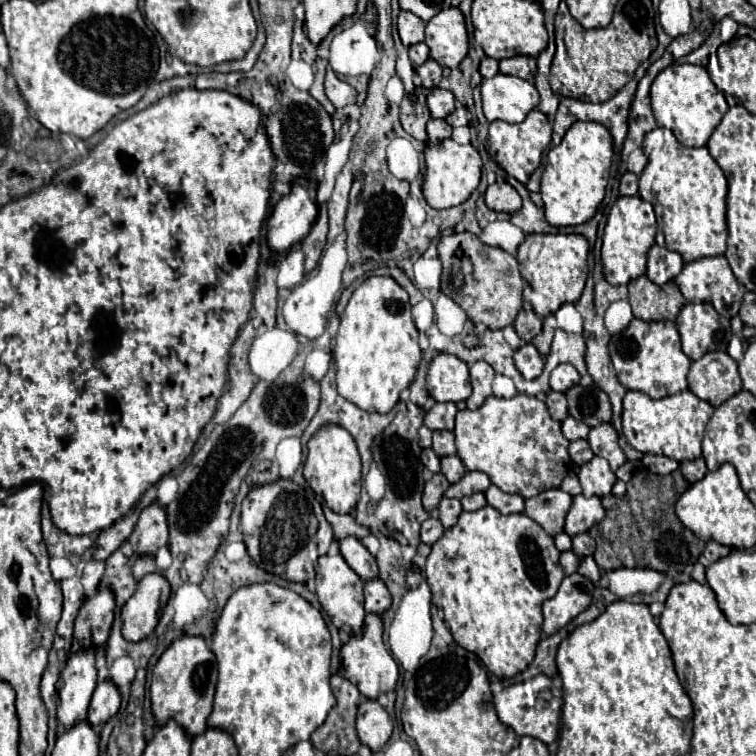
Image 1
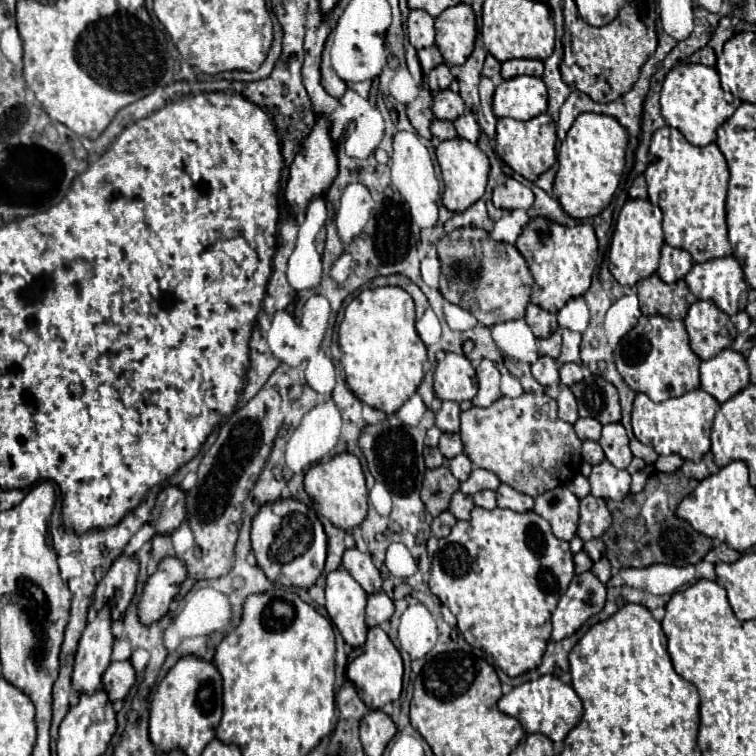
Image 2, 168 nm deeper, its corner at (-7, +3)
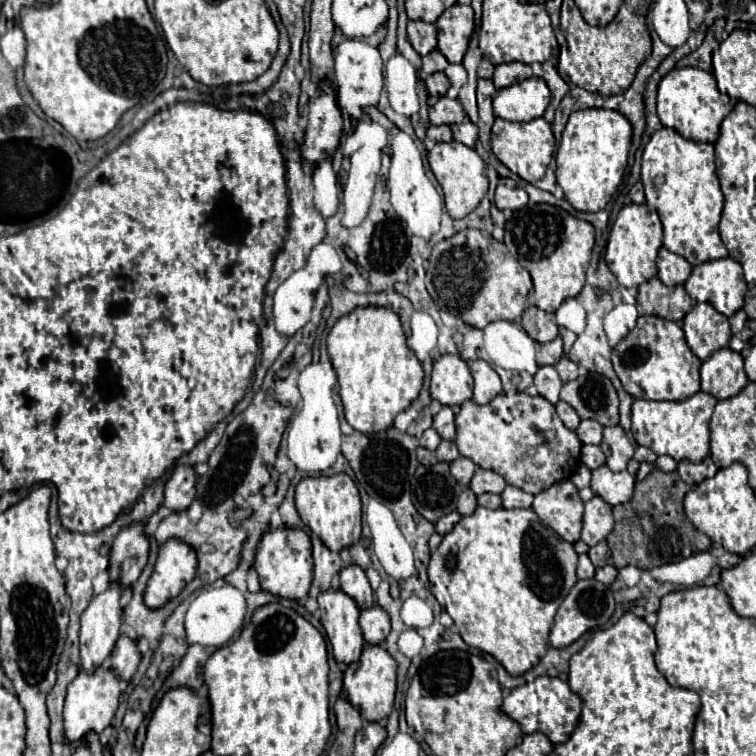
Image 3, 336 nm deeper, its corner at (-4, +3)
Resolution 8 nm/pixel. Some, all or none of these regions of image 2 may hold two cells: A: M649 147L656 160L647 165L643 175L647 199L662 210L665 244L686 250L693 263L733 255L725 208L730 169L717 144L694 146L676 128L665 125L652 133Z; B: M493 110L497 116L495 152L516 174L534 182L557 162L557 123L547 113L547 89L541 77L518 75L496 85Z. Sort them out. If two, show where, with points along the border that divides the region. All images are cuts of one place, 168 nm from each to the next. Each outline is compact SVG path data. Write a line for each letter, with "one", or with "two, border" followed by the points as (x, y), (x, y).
A: one
B: two, border (546, 113), (539, 113), (525, 121), (507, 116), (497, 118)

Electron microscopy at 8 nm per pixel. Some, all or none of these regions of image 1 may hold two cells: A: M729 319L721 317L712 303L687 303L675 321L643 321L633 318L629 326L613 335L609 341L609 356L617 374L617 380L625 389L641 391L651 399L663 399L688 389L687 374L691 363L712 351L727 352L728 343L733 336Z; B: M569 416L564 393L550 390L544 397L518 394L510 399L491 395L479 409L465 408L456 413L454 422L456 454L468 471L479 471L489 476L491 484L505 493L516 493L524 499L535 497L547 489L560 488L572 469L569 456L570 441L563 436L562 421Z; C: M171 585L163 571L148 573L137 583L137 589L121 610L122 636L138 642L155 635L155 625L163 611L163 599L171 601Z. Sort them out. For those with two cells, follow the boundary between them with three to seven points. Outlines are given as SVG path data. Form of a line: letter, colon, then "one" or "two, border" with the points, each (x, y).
A: two, border (674, 321), (682, 352), (691, 362)
B: two, border (543, 397), (542, 399), (548, 412), (561, 422)
C: one

